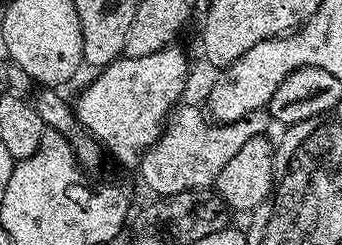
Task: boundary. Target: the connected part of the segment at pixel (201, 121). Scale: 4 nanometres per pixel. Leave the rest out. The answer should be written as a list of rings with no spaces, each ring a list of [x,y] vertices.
[[[178,106],[166,118],[164,128],[160,137],[157,138],[155,146],[144,152],[143,155],[143,159],[149,163],[142,165],[141,179],[145,182],[146,189],[154,191],[154,196],[157,197],[178,195],[200,187],[208,188],[219,177],[223,165],[227,165],[227,161],[231,161],[231,157],[235,157],[235,153],[239,153],[239,149],[243,149],[243,145],[247,145],[247,141],[251,141],[251,137],[265,135],[268,127],[271,126],[271,120],[264,110],[252,111],[248,119],[240,119],[234,123],[218,123],[207,117],[202,108],[201,112],[197,107],[185,106]]]

